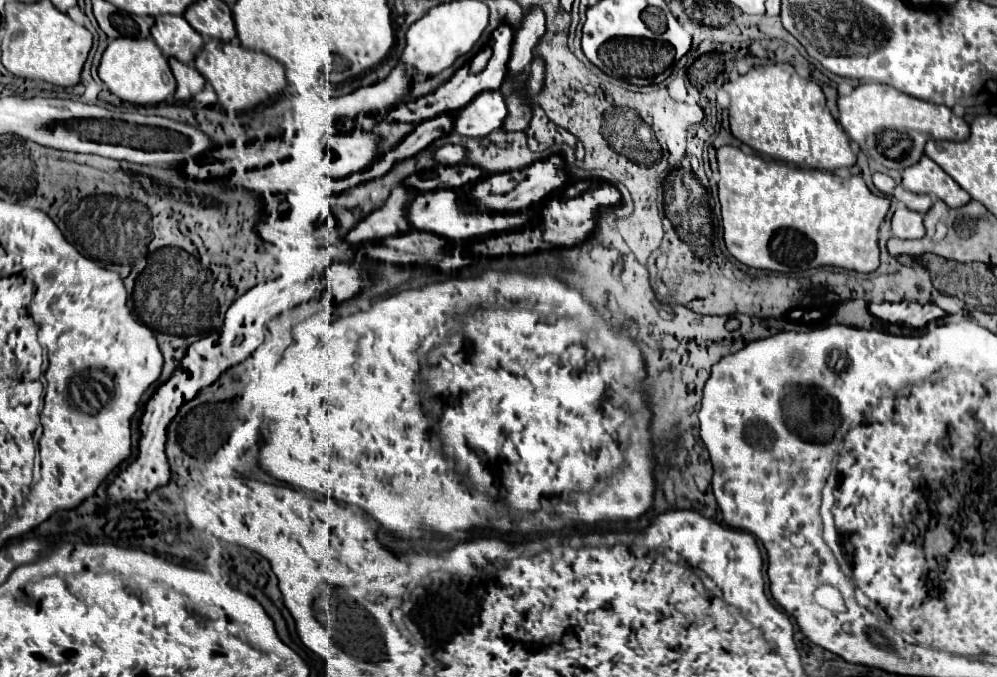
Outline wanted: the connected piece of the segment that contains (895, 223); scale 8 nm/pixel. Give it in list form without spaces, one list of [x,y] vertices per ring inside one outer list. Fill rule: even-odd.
[[[899,206],[891,220],[891,232],[901,240],[919,240],[925,236],[923,216],[905,206]]]

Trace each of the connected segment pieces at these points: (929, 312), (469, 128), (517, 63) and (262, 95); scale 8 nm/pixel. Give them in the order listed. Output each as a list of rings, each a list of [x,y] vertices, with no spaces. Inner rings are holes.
[[[881,302],[881,304],[869,304],[869,310],[875,318],[889,322],[889,324],[909,324],[915,328],[925,326],[931,320],[945,318],[947,312],[943,312],[937,304],[917,304],[917,302]]]
[[[481,92],[471,104],[467,104],[467,108],[463,108],[463,112],[457,112],[453,132],[471,138],[487,136],[501,128],[505,116],[507,106],[501,92]]]
[[[535,8],[527,16],[523,16],[521,28],[515,36],[513,54],[511,54],[511,60],[509,60],[509,72],[511,74],[521,72],[533,60],[531,52],[533,52],[535,44],[539,42],[541,32],[545,32],[545,16],[543,16],[543,12],[539,12]]]
[[[207,40],[195,58],[195,68],[215,88],[223,110],[247,110],[285,88],[283,66],[267,54],[247,50],[237,42]]]

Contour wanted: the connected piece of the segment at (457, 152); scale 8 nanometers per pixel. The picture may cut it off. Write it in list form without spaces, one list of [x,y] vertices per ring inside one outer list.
[[[441,146],[433,150],[433,158],[439,164],[457,164],[463,160],[463,156],[465,152],[461,146]]]

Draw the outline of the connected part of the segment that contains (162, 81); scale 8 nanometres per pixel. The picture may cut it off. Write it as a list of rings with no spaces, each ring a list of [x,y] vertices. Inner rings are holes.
[[[119,37],[109,42],[99,64],[99,78],[115,96],[131,104],[159,104],[175,94],[173,72],[151,38]]]

